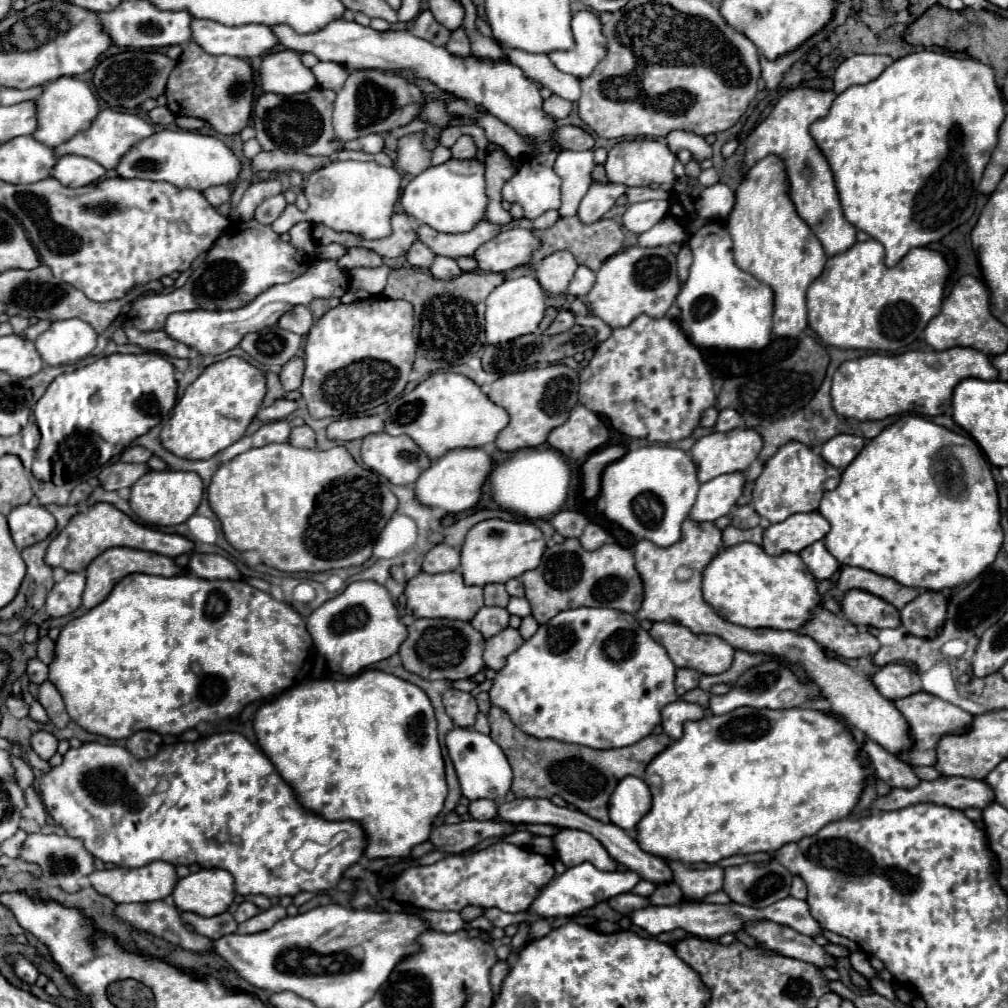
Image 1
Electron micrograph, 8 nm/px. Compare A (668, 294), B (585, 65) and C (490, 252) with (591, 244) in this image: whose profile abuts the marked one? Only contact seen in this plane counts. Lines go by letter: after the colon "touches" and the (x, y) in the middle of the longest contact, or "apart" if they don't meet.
A: touches (608, 257)
B: apart
C: touches (535, 250)

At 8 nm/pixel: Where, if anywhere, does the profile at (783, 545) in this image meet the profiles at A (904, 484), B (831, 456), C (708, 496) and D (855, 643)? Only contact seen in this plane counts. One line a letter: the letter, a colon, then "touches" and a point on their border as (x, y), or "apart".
A: touches (826, 520)
B: apart
C: apart
D: apart

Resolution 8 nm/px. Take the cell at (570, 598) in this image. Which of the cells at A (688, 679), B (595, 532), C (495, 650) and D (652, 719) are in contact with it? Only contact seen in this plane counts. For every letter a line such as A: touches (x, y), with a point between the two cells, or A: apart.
A: apart
B: touches (586, 549)
C: apart
D: touches (589, 606)

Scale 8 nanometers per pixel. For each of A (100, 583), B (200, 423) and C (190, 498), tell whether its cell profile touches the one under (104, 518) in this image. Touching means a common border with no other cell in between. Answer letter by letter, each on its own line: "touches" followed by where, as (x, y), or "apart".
A: touches (132, 548)
B: apart
C: touches (143, 522)

